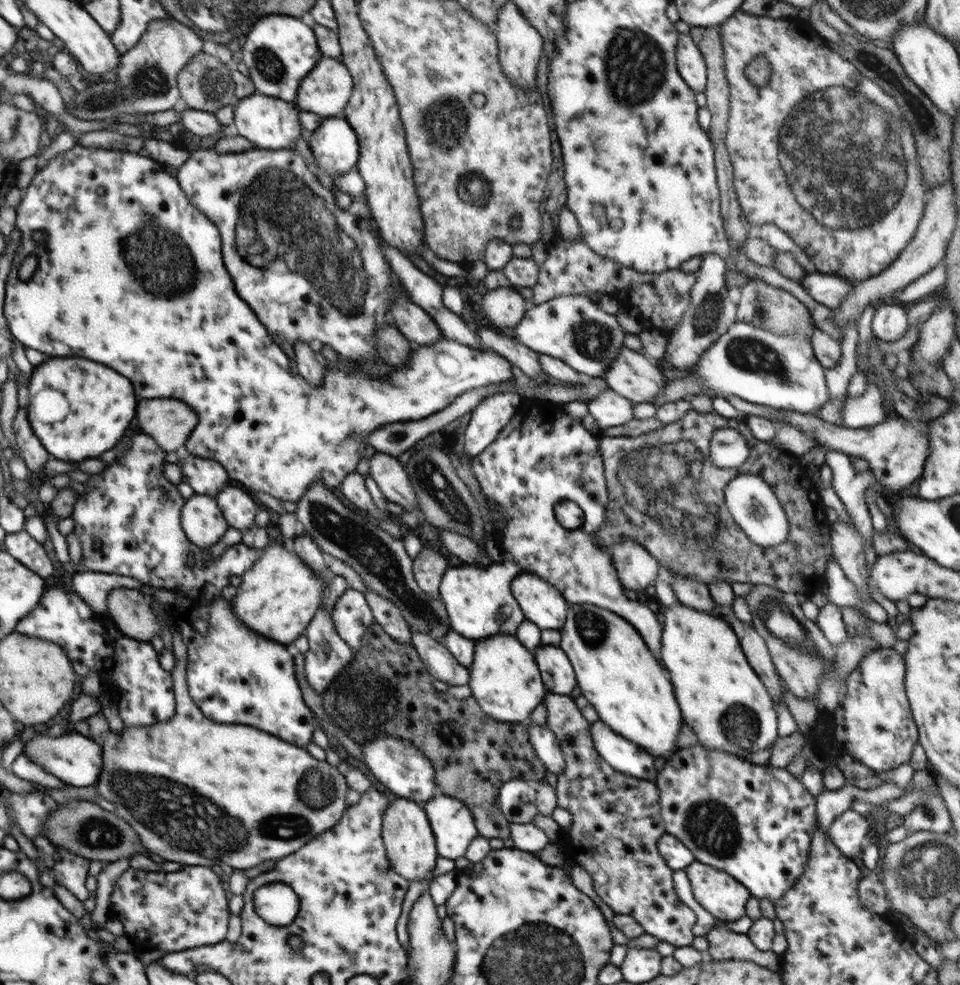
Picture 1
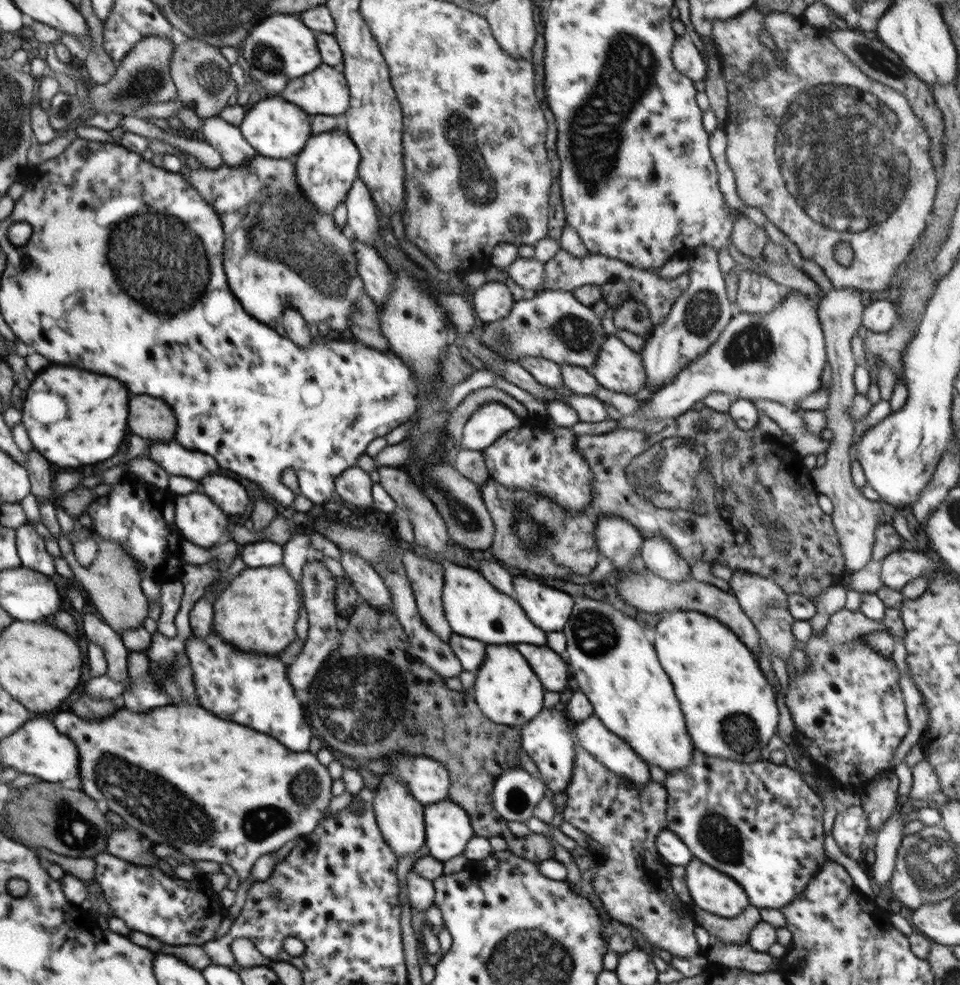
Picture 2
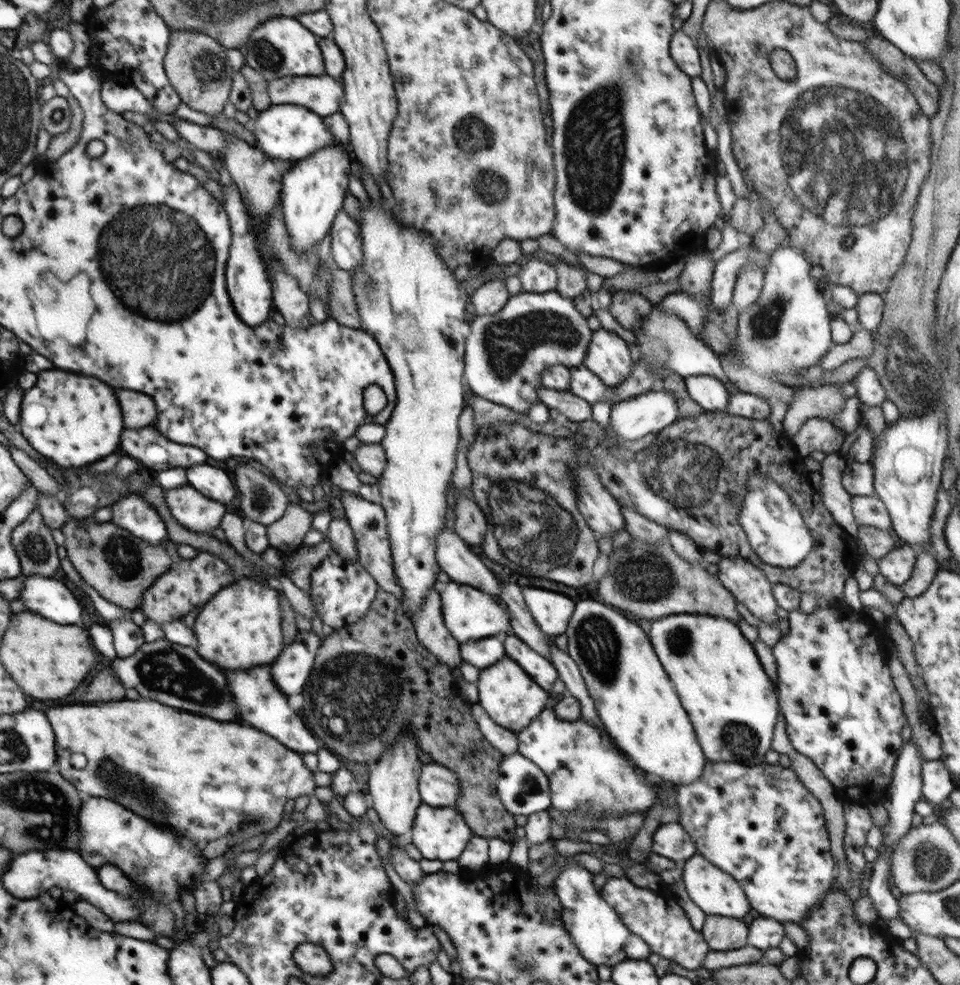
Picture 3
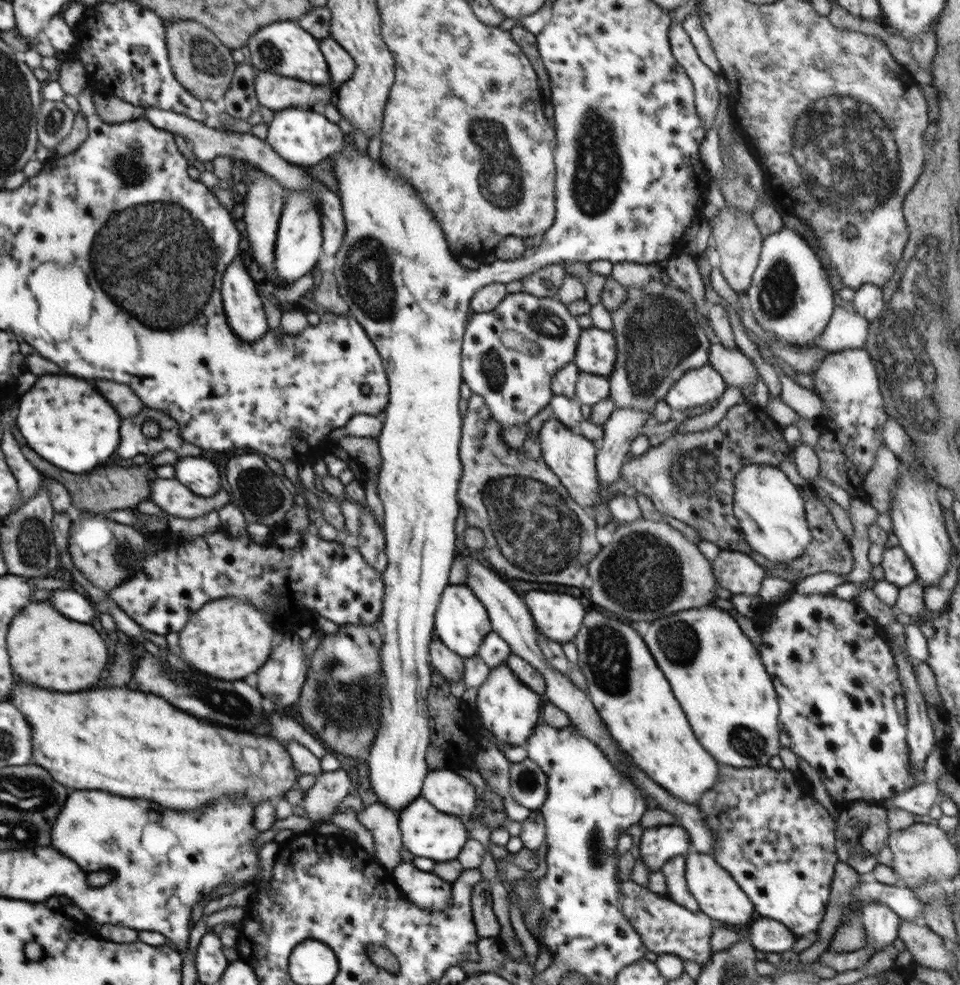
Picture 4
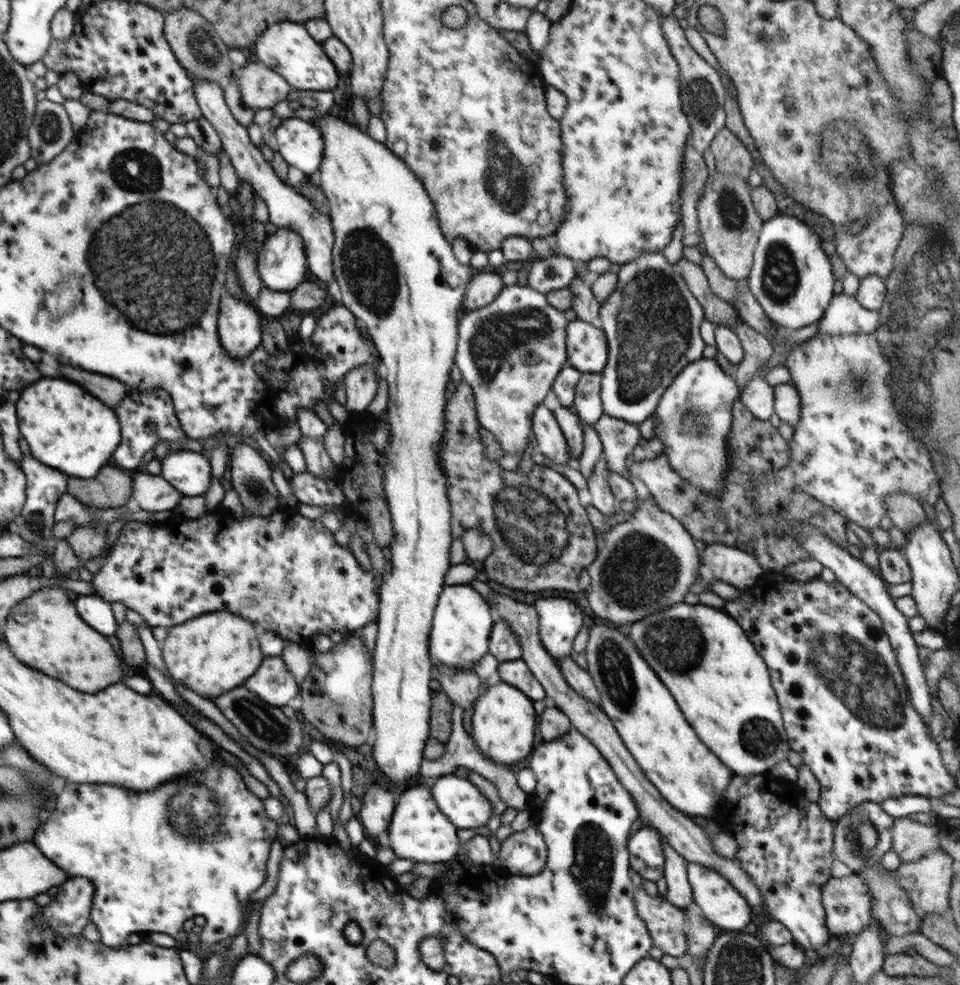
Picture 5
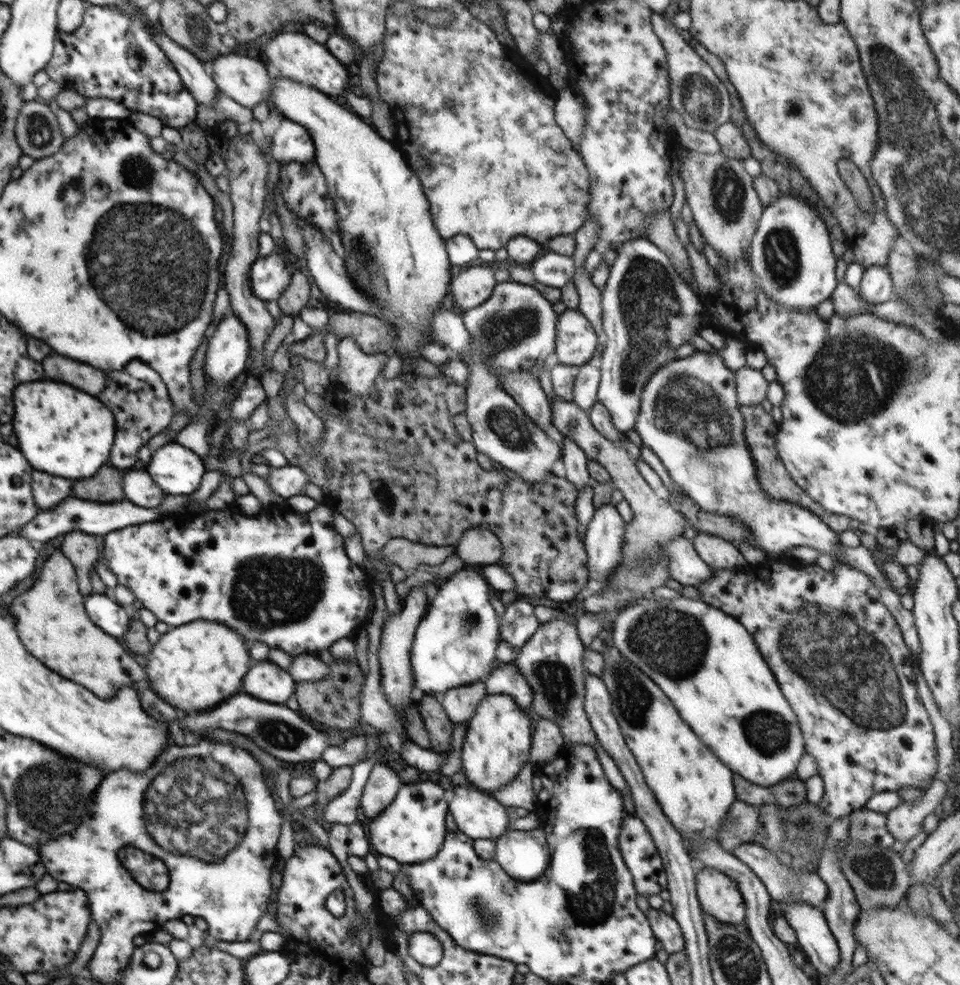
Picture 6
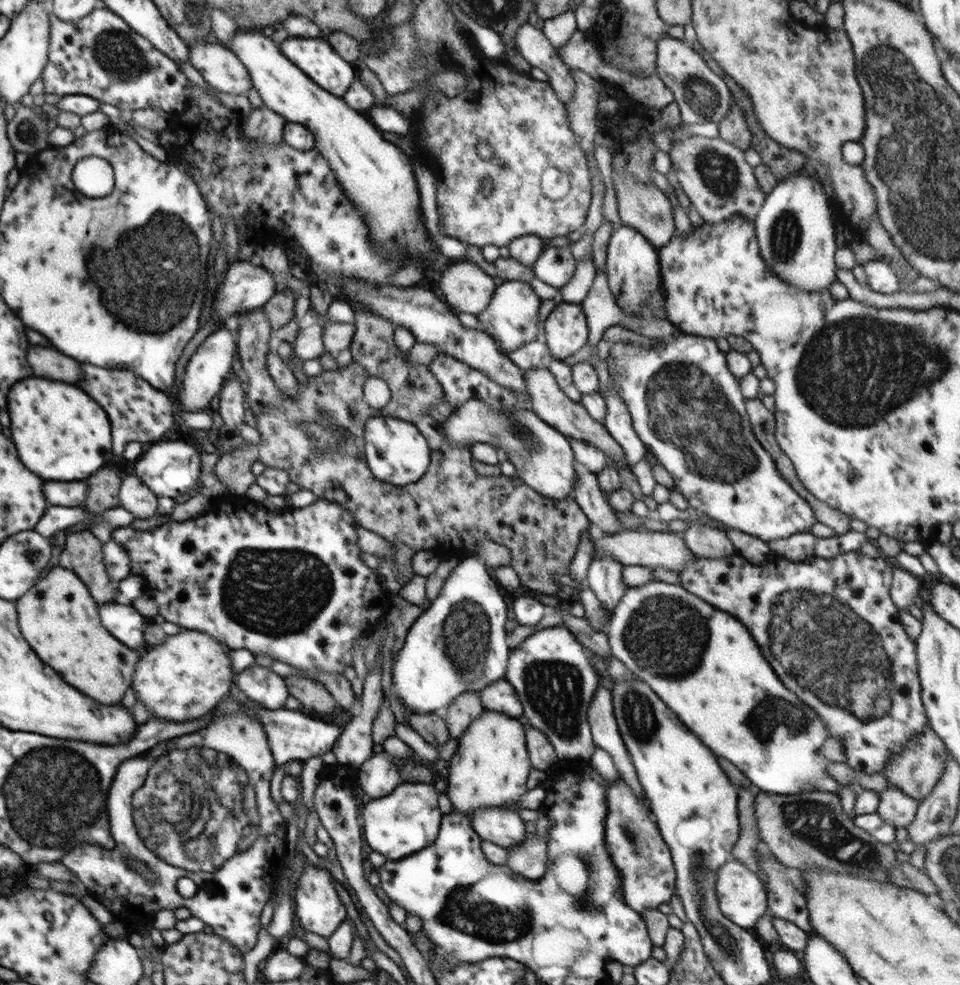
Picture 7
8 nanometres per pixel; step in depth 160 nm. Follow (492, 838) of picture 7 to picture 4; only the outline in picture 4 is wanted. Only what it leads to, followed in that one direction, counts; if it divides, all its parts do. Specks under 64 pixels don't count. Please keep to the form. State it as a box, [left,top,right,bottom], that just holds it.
[421,766,476,823]

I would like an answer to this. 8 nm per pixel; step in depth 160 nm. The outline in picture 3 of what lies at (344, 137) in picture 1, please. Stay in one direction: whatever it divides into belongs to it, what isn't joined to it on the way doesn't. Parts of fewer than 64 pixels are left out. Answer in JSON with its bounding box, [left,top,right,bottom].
[281,145,350,253]

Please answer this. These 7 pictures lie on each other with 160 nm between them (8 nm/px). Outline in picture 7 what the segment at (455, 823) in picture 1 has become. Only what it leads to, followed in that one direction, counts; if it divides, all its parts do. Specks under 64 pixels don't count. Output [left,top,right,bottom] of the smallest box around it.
[362,784,442,861]

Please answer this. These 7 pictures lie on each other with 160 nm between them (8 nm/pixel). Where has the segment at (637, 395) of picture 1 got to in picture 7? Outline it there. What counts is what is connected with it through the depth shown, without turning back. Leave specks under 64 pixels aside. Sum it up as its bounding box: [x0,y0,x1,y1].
[545,302,589,361]

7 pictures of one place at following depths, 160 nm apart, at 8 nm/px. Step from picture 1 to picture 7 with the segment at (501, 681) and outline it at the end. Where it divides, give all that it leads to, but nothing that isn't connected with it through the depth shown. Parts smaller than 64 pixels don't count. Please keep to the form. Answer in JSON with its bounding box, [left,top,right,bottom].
[447,709,532,820]

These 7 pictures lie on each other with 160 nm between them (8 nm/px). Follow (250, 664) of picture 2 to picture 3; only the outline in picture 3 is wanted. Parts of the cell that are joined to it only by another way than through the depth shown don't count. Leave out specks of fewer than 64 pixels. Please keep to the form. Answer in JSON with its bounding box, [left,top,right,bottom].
[220,666,319,753]

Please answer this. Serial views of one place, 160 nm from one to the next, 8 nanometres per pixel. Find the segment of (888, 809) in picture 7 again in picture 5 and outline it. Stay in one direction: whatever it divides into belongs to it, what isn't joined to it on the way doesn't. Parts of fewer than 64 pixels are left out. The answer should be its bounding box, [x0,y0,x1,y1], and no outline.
[891,817,941,863]

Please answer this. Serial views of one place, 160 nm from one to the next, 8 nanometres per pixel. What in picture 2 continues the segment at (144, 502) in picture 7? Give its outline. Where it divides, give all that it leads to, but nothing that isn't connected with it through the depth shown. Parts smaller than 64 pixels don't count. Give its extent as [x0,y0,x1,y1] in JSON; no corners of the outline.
[175,490,230,549]

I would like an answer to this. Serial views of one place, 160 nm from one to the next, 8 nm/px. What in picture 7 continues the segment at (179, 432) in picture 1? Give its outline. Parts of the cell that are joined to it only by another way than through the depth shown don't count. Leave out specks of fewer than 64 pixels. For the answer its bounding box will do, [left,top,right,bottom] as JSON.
[28,346,82,384]

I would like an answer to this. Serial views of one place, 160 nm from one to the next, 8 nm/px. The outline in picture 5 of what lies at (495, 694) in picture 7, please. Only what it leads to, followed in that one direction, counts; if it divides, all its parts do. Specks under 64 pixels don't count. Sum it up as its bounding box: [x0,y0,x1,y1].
[495,658,546,702]

